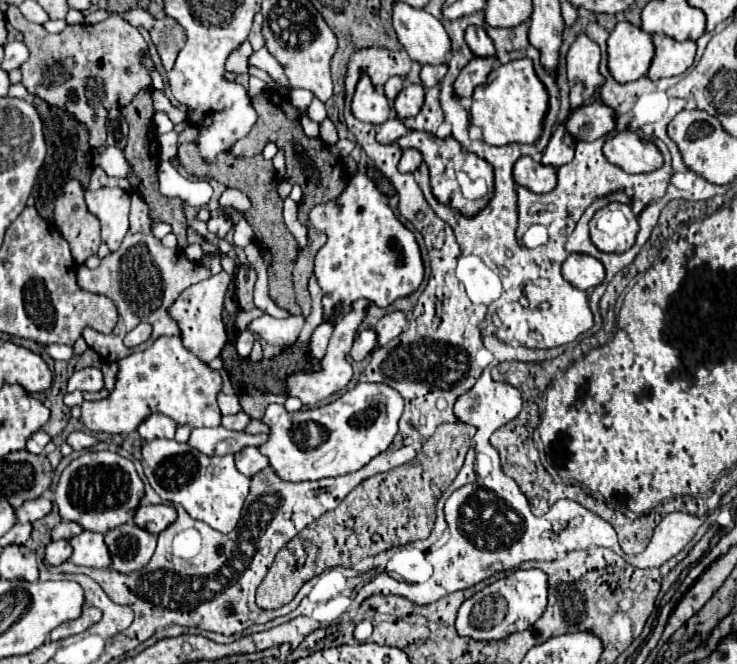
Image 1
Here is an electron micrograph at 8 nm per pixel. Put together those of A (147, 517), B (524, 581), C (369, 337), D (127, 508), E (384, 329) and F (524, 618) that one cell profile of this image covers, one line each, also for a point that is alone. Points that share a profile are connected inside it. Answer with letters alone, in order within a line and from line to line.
A
B F
C
D
E

